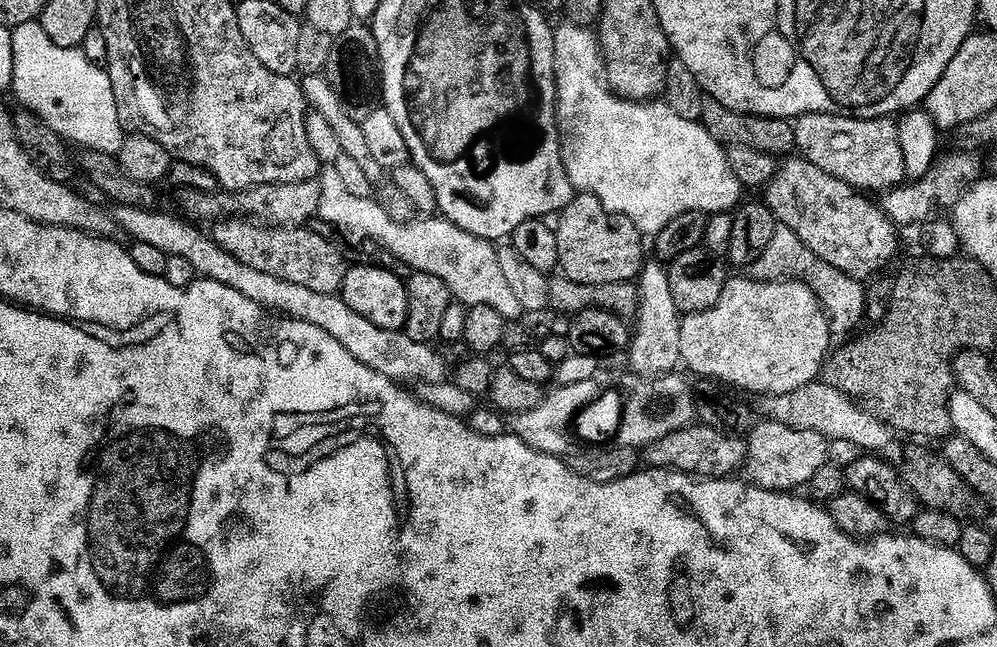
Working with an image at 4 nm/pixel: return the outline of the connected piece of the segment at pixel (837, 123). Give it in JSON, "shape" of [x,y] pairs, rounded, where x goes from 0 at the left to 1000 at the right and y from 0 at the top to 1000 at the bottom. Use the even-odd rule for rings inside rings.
{"shape":[[[843,173],[808,175],[798,187],[801,233],[813,253],[868,300],[890,297],[887,284],[895,286],[895,278],[907,284],[899,235],[895,235],[895,247],[891,247],[891,235],[887,235],[887,247],[875,247],[875,241],[871,241],[871,235],[880,235],[880,223],[875,223],[875,216],[879,216],[879,204],[875,204],[873,187],[859,192],[861,184],[860,179]]]}

